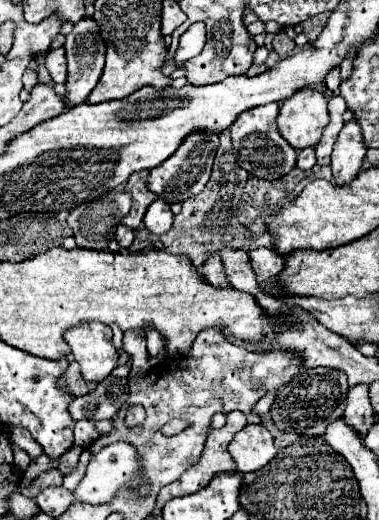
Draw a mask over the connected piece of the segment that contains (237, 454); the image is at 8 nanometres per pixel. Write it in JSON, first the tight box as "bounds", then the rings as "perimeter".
{"bounds":[229,424,277,472],"perimeter":[[[249,424],[229,444],[229,454],[233,456],[239,472],[255,472],[277,454],[271,432],[263,424]]]}

